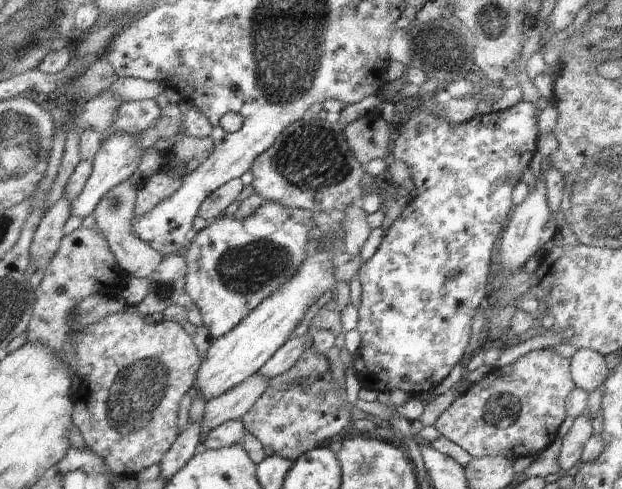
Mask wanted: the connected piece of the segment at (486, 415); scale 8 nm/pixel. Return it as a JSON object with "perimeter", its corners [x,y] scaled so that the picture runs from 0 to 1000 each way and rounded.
{"perimeter":[[[886,710],[859,714],[809,751],[788,753],[780,769],[760,781],[701,855],[696,873],[714,896],[736,908],[762,939],[805,933],[820,941],[857,933],[875,920],[894,894],[899,867],[912,851],[907,820],[923,793],[915,763],[915,732],[897,726]]]}

